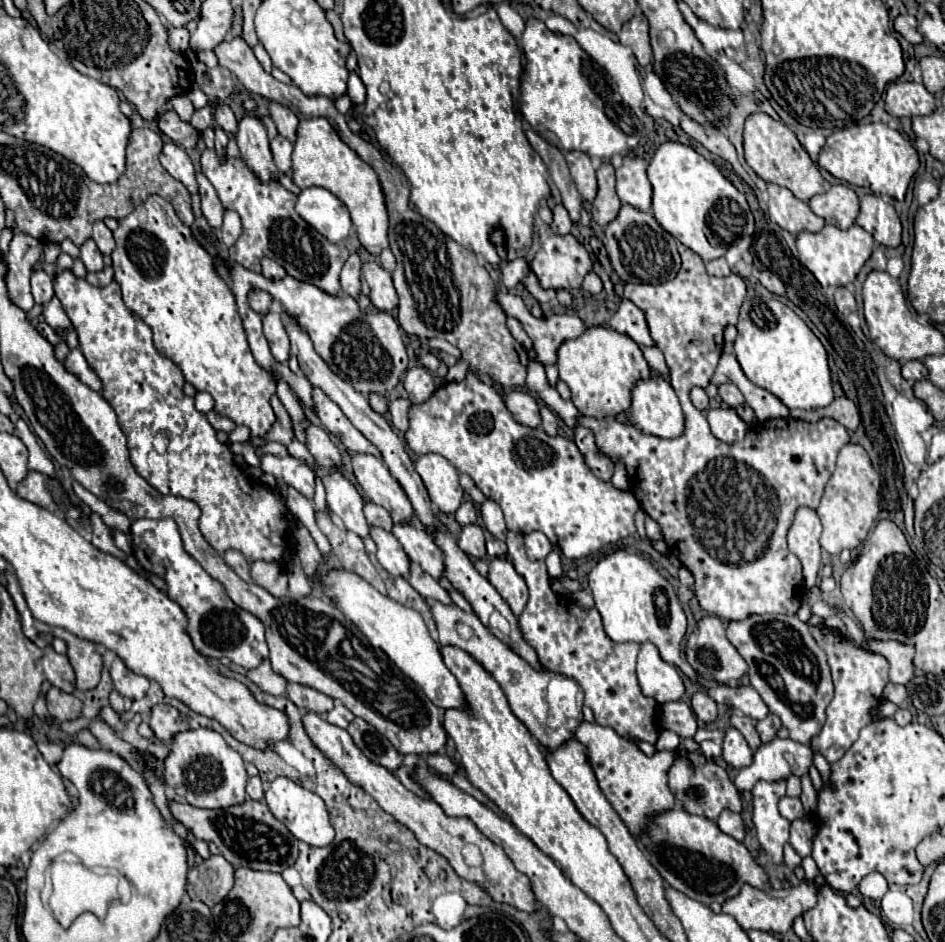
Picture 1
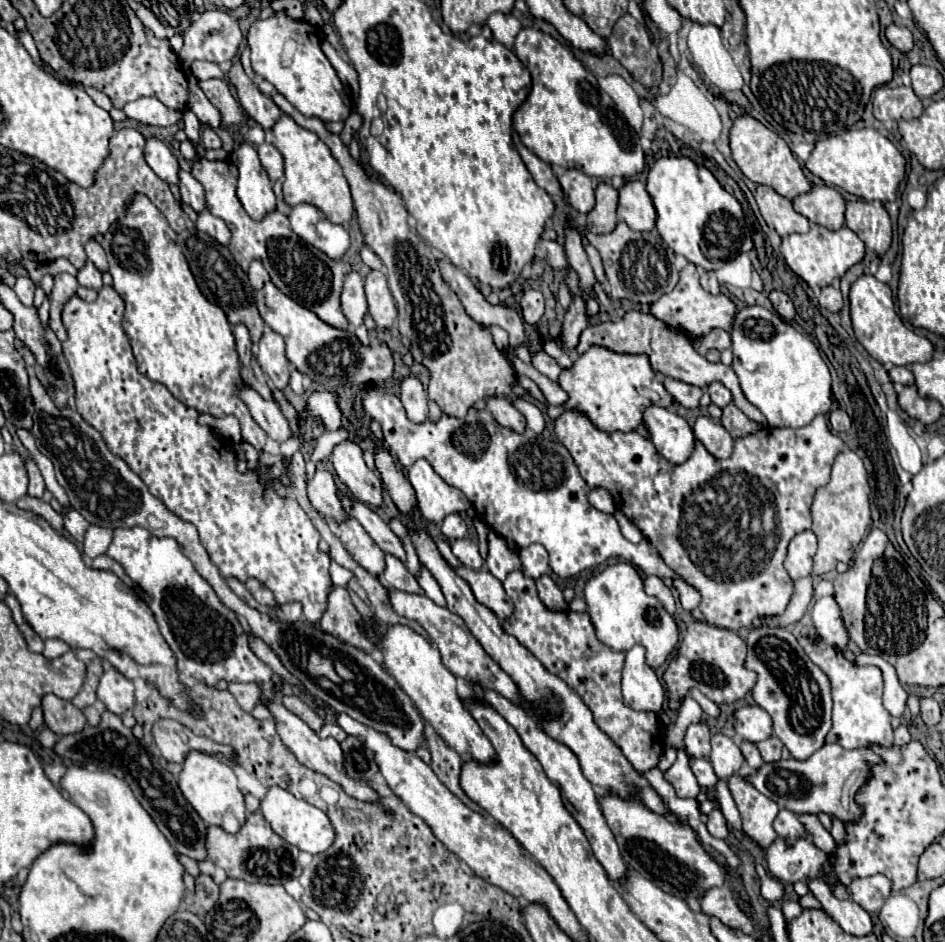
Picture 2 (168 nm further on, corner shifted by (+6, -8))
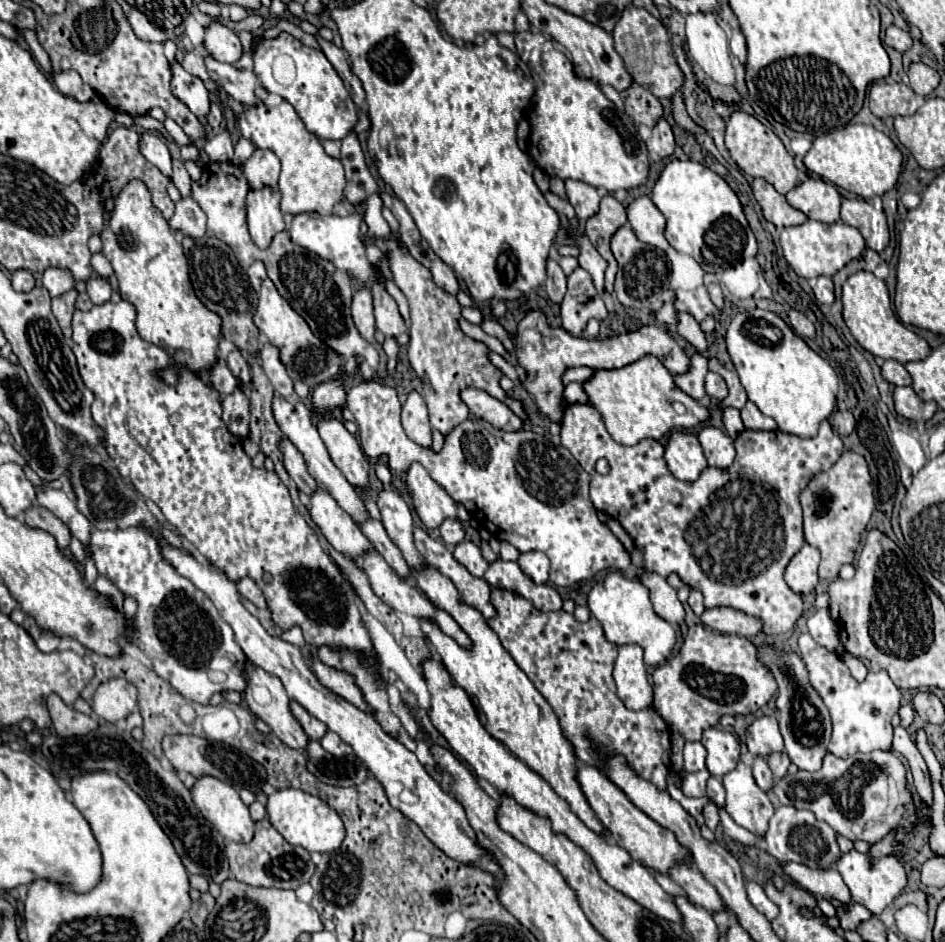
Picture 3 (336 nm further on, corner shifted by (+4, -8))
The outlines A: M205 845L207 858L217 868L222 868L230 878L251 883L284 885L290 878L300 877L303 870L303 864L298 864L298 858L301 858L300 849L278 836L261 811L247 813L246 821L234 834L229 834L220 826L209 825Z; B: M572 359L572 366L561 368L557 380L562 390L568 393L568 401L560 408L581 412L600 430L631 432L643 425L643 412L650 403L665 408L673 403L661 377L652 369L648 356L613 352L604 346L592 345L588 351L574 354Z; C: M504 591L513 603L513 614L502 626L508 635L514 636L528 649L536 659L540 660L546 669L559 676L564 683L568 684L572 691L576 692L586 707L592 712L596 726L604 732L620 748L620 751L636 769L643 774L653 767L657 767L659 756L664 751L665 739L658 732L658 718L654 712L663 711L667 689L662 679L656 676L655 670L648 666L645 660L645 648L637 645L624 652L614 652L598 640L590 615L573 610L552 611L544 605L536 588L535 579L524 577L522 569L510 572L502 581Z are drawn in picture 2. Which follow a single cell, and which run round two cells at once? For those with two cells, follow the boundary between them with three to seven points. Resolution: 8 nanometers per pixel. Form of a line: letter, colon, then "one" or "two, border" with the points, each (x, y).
A: one
B: one
C: two, border (625, 653), (623, 669), (620, 672), (620, 694), (622, 700), (636, 710), (653, 712)

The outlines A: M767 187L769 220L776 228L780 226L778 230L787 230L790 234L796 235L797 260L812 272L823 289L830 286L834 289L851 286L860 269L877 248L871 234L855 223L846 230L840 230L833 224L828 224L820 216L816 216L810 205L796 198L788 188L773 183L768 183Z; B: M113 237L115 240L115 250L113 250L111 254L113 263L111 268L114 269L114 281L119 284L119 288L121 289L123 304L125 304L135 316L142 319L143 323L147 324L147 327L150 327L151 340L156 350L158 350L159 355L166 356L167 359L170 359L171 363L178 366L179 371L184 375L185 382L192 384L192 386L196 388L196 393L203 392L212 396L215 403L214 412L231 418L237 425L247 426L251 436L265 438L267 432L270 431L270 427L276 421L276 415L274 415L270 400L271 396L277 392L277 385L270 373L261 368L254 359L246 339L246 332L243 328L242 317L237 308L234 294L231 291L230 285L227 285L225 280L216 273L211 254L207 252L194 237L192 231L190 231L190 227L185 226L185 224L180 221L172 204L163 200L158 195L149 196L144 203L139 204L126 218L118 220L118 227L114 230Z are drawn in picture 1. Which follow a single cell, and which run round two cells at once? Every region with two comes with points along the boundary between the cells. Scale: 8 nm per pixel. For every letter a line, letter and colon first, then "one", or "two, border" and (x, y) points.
A: two, border (827, 223), (818, 231), (802, 230), (796, 235)
B: one

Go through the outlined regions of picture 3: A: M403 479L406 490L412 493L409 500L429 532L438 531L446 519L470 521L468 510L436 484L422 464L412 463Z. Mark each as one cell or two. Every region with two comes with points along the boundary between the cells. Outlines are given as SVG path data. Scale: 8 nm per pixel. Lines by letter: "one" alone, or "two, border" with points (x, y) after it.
A: one

